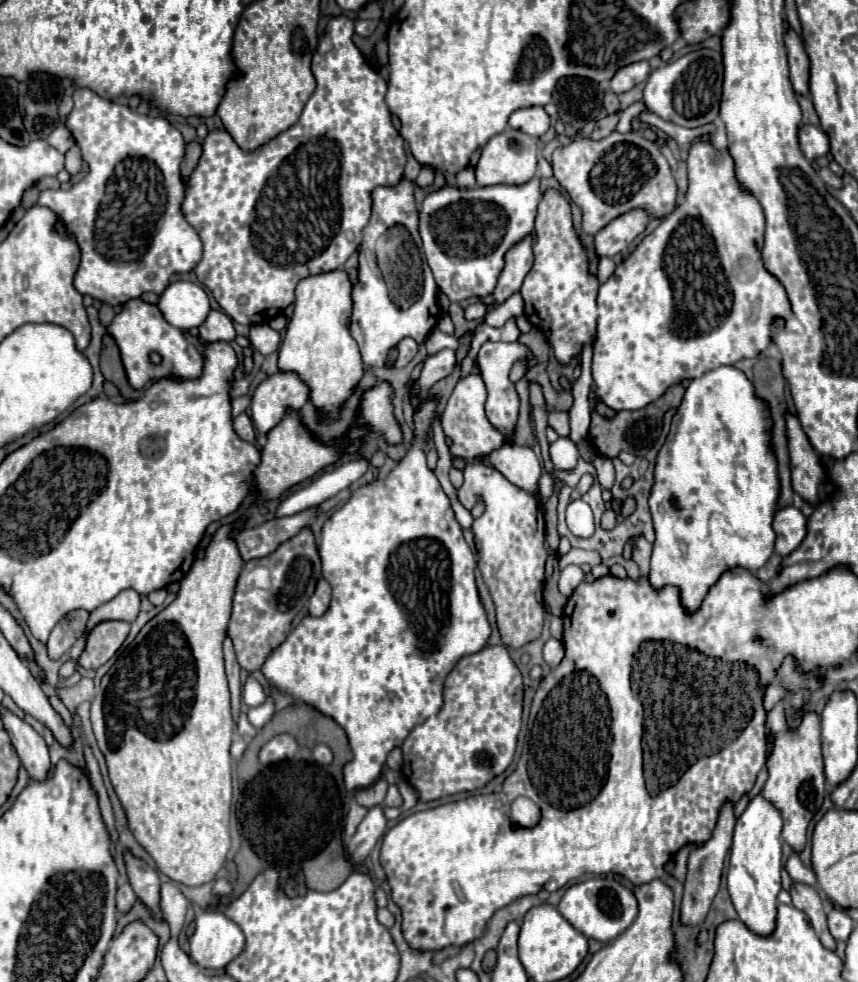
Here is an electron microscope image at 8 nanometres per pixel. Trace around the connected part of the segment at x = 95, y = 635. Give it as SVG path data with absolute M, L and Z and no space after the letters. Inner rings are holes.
M101 621L93 625L79 655L79 665L85 669L99 669L123 645L127 633L129 625L125 621Z

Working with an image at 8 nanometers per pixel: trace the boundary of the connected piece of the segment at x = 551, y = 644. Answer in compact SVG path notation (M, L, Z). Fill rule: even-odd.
M551 637L551 639L545 643L545 649L543 649L543 657L545 657L545 661L547 661L551 667L557 667L557 665L561 663L563 655L565 655L565 647L563 647L563 643L561 643L559 639L553 639L553 637Z

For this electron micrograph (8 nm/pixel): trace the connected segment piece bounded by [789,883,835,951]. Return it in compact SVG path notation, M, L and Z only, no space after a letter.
M793 883L789 893L791 893L791 899L793 899L793 905L797 909L801 909L803 913L807 913L819 941L823 943L823 947L833 951L835 949L835 939L831 937L831 933L827 929L827 915L823 911L823 901L821 901L819 893L815 891L815 887L805 885L805 883Z

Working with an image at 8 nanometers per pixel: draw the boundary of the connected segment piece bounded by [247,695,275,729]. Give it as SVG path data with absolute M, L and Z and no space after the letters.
M267 695L265 703L261 703L261 705L257 705L257 707L251 707L251 709L247 711L247 717L249 717L249 723L251 723L253 727L261 729L263 725L267 725L267 723L271 721L273 713L275 713L275 699Z

